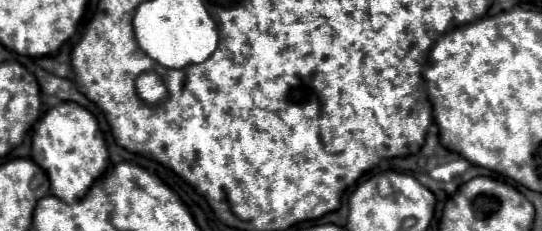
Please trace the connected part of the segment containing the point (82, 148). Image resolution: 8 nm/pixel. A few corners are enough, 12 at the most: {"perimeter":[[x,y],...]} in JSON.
{"perimeter":[[61,102],[35,124],[31,158],[73,204],[105,174],[95,116]]}

